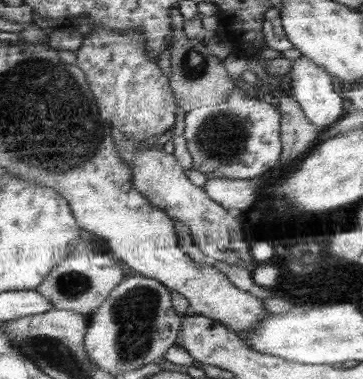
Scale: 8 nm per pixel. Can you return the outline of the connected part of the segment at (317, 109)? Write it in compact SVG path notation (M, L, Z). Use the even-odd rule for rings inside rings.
M302 54L293 61L289 77L291 78L292 90L294 90L294 98L306 112L308 119L325 131L333 123L336 123L346 112L344 112L345 97L339 90L339 85L334 76L314 63L308 56Z

